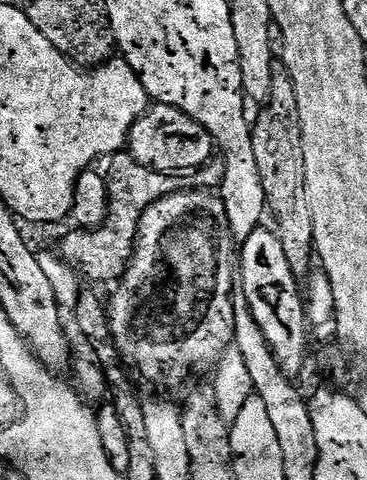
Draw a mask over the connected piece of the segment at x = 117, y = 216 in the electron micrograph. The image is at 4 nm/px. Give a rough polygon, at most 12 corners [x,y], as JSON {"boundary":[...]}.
{"boundary":[[112,153],[102,229],[72,233],[63,261],[91,281],[118,282],[149,207],[176,178]]}

